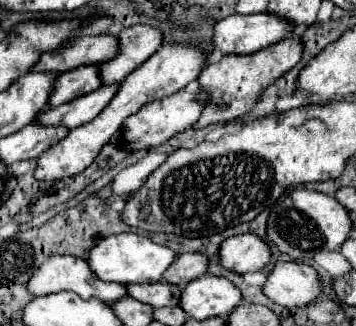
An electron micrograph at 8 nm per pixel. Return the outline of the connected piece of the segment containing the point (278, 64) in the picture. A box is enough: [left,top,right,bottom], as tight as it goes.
[191,39,303,129]

